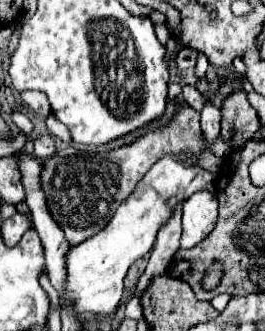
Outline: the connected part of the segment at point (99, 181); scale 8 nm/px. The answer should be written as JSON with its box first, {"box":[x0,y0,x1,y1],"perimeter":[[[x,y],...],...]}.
{"box":[41,103,203,245],"perimeter":[[[181,103],[177,105],[167,125],[163,125],[163,129],[157,127],[129,145],[103,153],[67,147],[49,157],[43,163],[41,181],[47,193],[47,203],[51,205],[51,213],[55,221],[59,221],[59,225],[63,227],[67,239],[77,245],[87,237],[99,233],[99,229],[103,229],[107,221],[111,221],[119,203],[127,199],[137,181],[143,179],[143,175],[159,157],[163,157],[163,153],[179,153],[181,149],[201,153],[203,147],[199,145],[199,131],[199,113],[187,103]]]}

